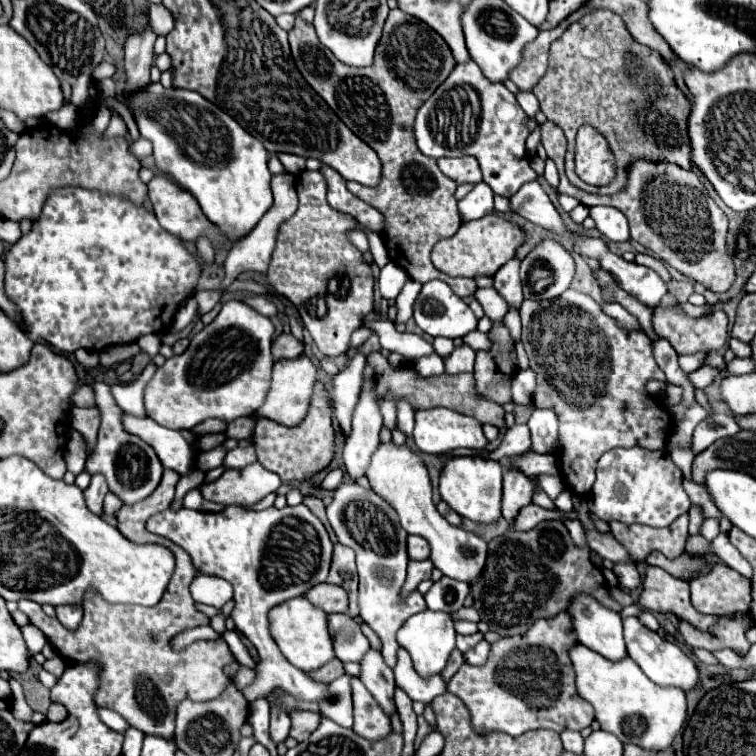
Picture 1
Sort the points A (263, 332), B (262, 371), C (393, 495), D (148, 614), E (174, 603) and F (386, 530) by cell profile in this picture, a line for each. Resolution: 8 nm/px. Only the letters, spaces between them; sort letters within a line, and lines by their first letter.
A B
C
D E
F

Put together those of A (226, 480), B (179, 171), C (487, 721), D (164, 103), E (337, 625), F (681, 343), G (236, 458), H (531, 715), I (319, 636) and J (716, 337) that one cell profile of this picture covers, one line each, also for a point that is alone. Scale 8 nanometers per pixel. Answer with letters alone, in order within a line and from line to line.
A
B D
C H
E
F J
G
I

